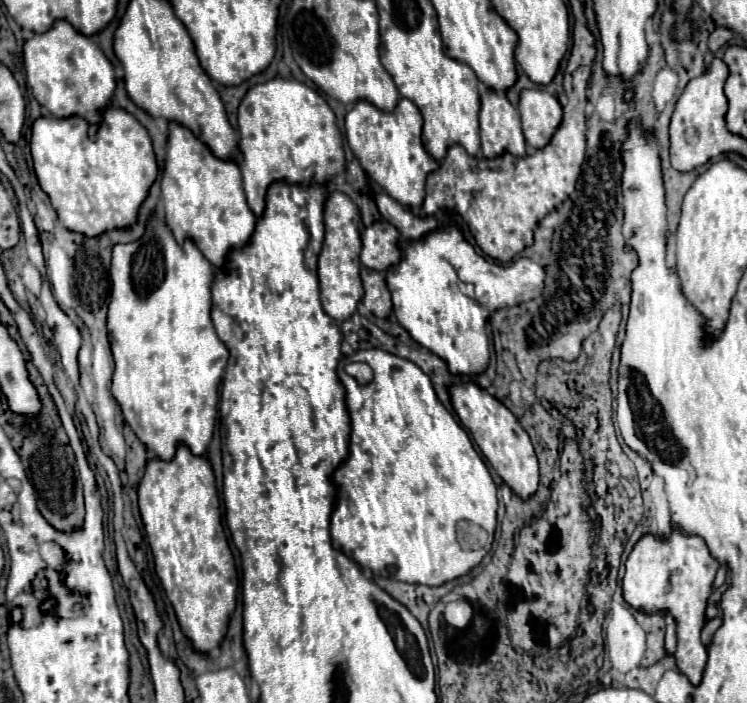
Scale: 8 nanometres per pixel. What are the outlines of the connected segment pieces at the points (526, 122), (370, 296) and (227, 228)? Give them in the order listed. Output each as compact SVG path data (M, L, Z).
M522 90L518 110L528 146L544 148L562 122L560 102L544 90Z
M362 268L360 270L362 282L364 282L364 306L378 318L388 318L392 312L392 300L390 300L390 292L386 288L386 280L384 274L370 270L370 268Z
M170 122L166 166L162 174L162 200L166 224L176 242L182 246L184 240L192 240L204 258L218 270L226 266L228 254L234 248L242 248L242 244L250 242L256 216L246 204L238 164L216 158L206 144L176 122Z

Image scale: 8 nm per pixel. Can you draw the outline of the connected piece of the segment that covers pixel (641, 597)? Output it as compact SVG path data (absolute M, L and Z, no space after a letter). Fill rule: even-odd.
M672 530L668 538L654 538L646 534L638 540L626 562L626 576L622 582L626 602L642 612L670 612L678 622L678 648L674 652L676 666L696 686L702 680L706 666L706 646L700 640L706 622L704 610L712 594L712 582L718 572L718 562L710 556L700 536L686 536L682 530Z

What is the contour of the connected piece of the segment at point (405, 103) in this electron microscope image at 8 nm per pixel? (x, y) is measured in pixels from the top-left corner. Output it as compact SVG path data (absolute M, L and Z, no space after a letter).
M402 98L394 112L382 112L370 102L356 102L346 114L345 131L350 150L360 160L366 174L382 186L386 194L402 206L422 206L426 176L438 170L438 162L422 146L422 116L410 100Z

